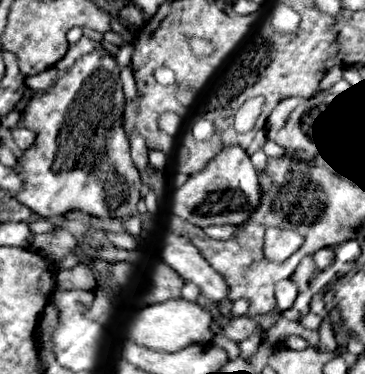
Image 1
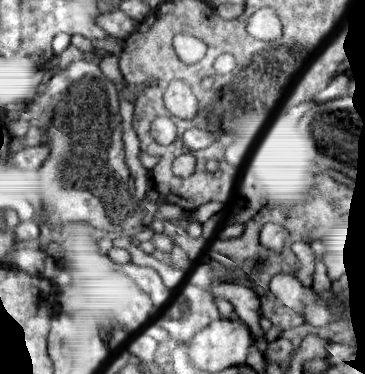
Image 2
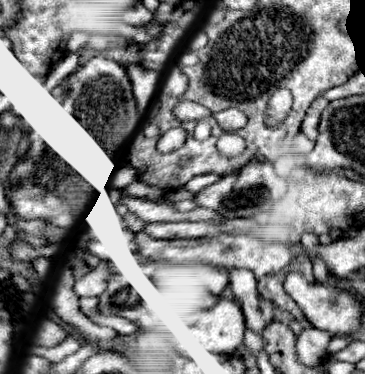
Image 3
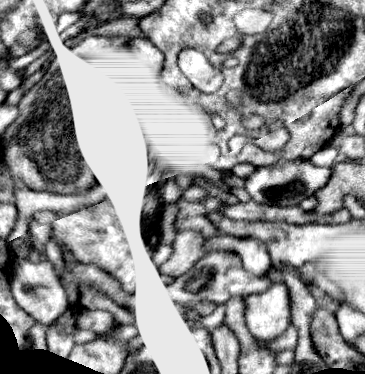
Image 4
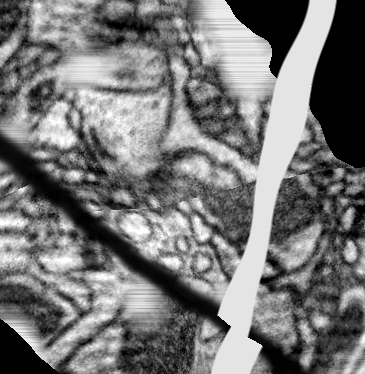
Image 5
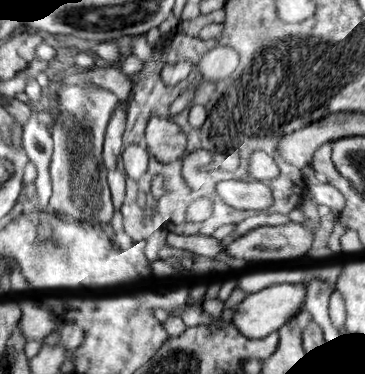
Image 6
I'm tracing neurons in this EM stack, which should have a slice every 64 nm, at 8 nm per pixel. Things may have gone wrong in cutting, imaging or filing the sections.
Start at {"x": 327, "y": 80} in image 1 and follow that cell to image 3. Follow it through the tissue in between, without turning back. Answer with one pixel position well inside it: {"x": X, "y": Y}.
{"x": 364, "y": 82}

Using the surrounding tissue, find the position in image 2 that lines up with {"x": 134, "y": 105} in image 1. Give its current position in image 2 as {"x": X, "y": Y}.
{"x": 128, "y": 113}

